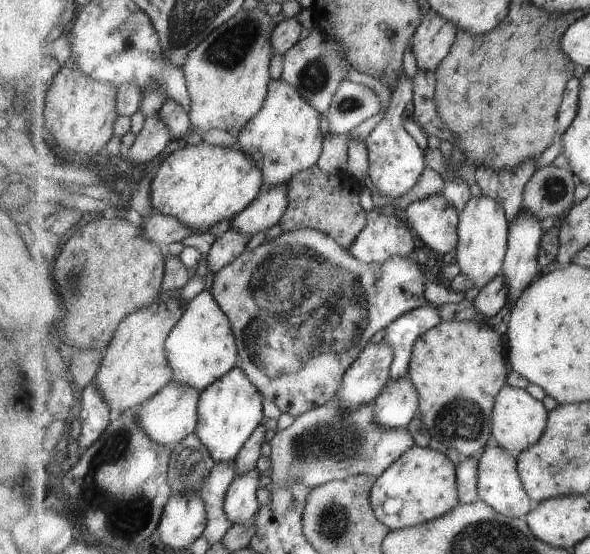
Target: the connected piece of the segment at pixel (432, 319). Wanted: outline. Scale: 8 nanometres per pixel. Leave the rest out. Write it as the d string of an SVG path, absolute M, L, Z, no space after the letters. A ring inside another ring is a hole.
M427 300L426 304L403 314L388 326L381 342L389 344L394 351L391 378L399 379L409 374L415 342L441 322L438 305Z

